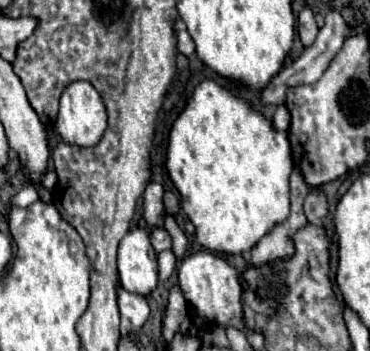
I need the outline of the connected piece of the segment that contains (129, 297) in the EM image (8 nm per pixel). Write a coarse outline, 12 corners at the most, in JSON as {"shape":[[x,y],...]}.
{"shape":[[118,289],[122,335],[150,317],[146,297]]}

